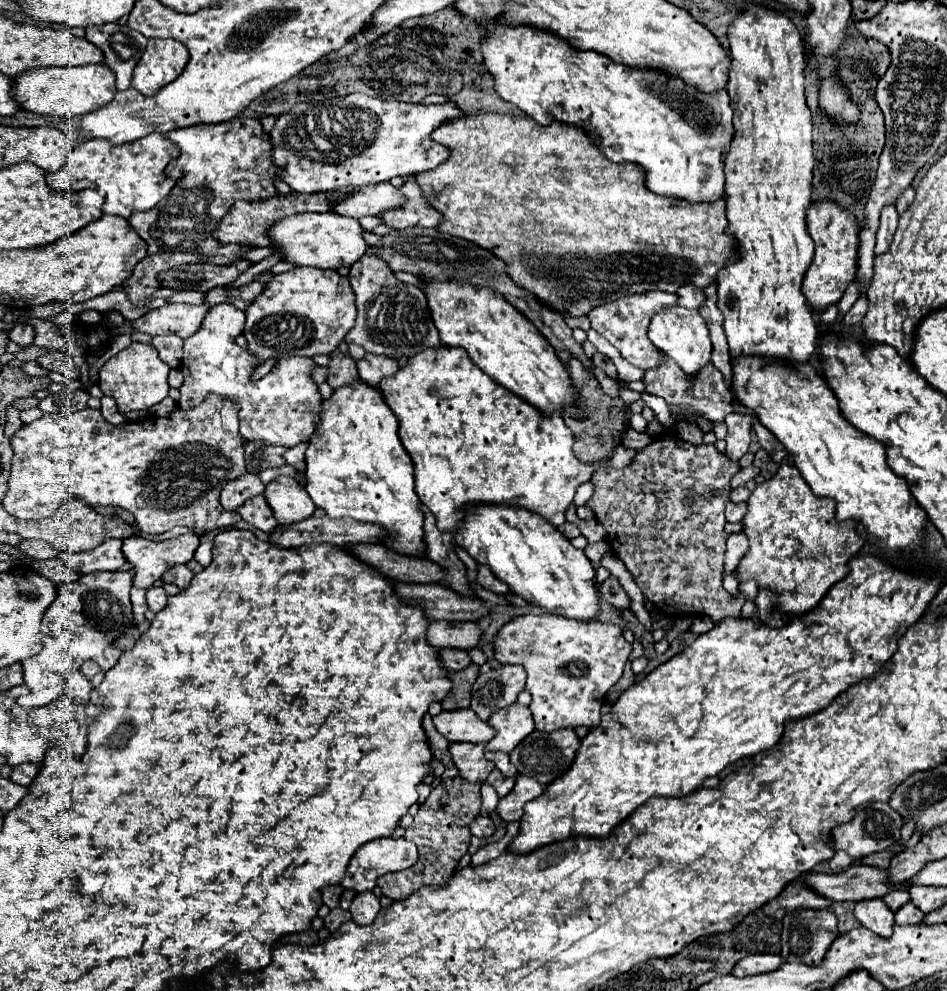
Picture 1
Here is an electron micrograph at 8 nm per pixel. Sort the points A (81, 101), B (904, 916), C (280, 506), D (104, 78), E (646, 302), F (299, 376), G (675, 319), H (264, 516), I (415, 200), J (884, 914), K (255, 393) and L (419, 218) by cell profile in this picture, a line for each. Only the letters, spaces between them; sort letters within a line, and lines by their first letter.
A D
B
C
E
F K
G
H
I L
J

